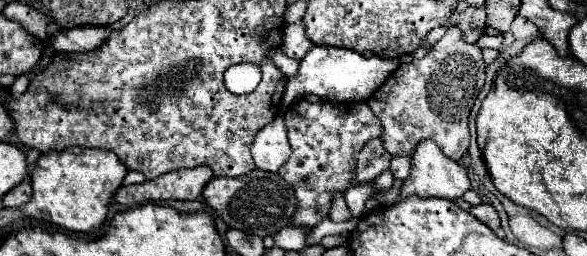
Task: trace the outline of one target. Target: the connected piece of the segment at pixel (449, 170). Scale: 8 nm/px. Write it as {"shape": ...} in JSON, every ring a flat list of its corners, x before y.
{"shape":[[421,141,415,147,415,153,411,157,411,175,403,181,401,195,399,199,405,199,409,195,419,195,419,197,443,197,443,199,459,199,463,193,469,189,471,181,467,175,467,169,439,151,439,147,433,141]]}

